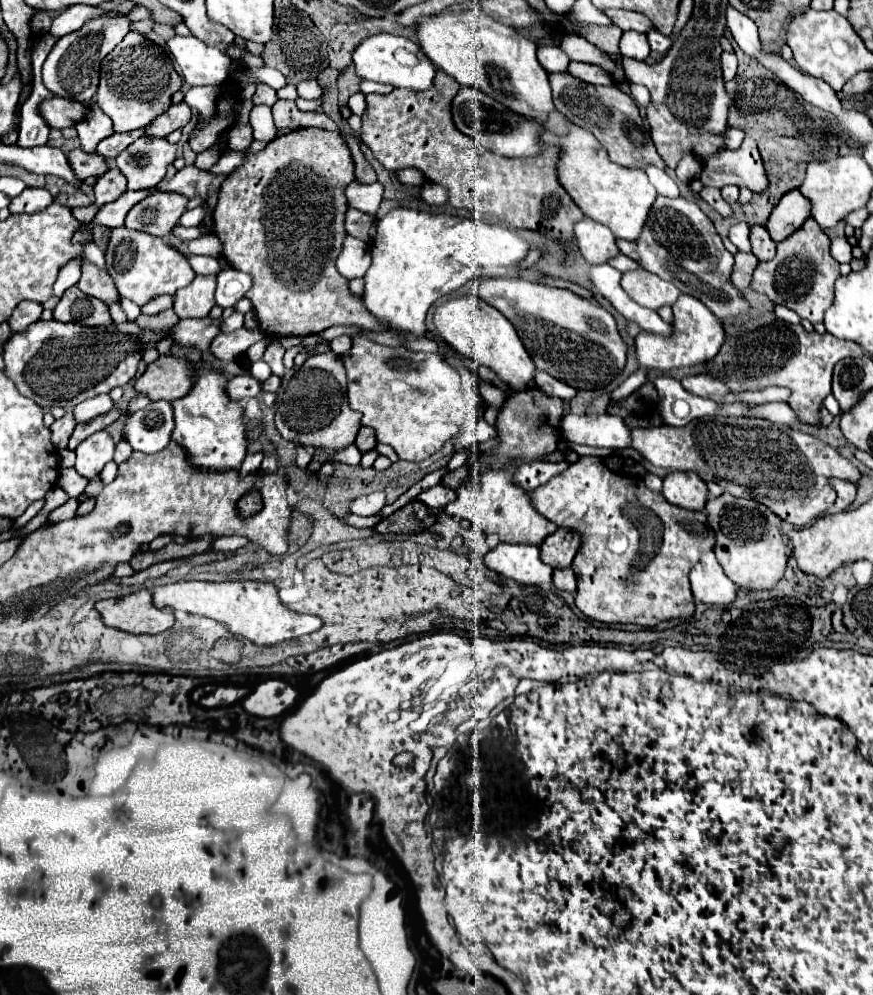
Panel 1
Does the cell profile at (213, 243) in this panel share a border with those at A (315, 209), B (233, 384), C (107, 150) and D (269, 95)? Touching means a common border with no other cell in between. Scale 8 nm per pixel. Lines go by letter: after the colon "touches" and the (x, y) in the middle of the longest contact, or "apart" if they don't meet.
A: touches (218, 240)
B: apart
C: apart
D: apart

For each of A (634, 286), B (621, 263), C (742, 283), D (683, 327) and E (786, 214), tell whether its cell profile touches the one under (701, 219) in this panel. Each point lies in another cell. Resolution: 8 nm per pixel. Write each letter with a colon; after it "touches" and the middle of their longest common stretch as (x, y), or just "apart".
A: touches (662, 278)
B: touches (631, 258)
C: touches (730, 275)
D: touches (705, 305)
E: apart

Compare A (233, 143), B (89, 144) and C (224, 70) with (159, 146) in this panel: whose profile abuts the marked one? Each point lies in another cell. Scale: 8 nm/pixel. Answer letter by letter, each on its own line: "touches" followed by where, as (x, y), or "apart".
A: apart
B: apart
C: apart

